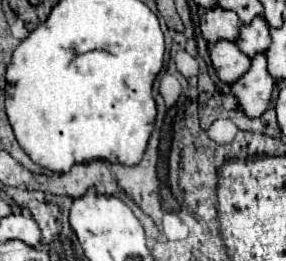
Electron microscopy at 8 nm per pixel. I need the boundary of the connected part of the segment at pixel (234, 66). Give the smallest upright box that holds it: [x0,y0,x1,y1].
[211,40,251,84]

